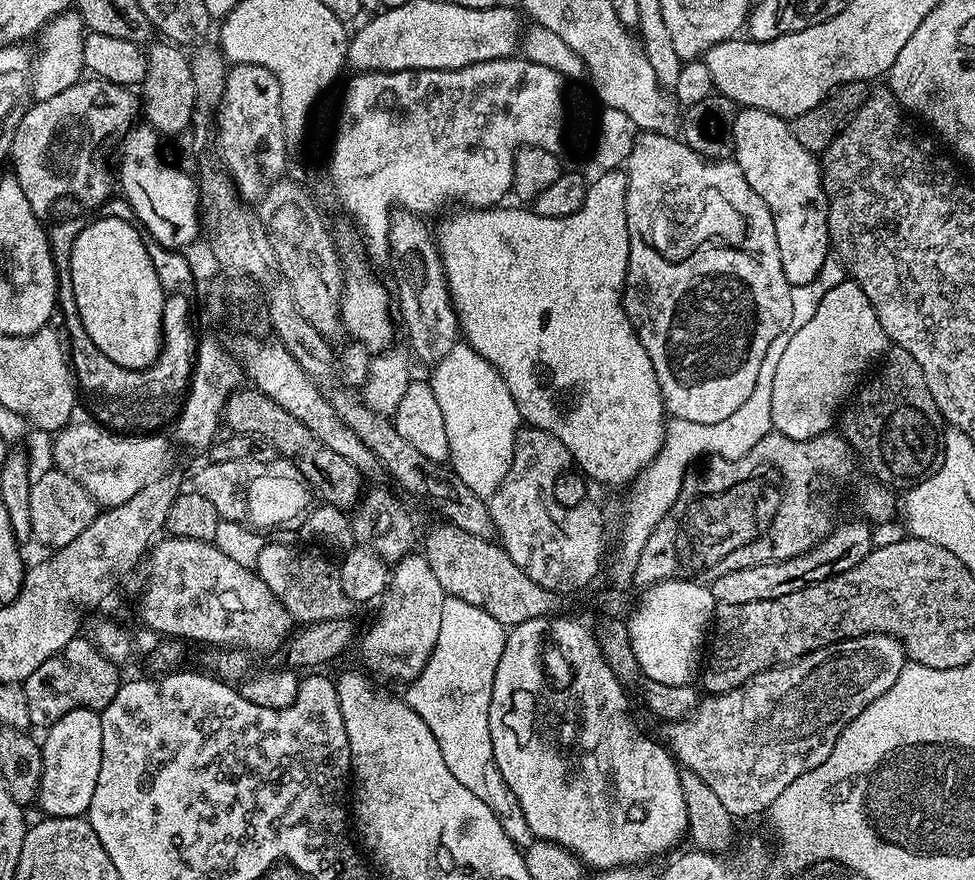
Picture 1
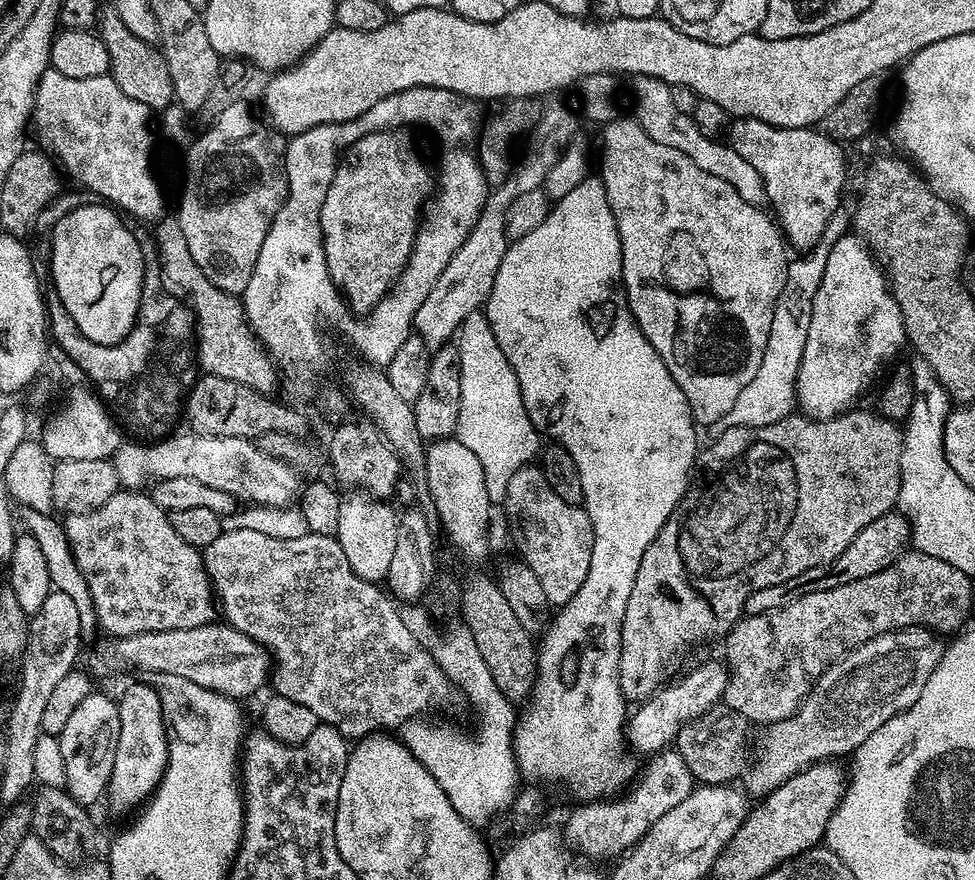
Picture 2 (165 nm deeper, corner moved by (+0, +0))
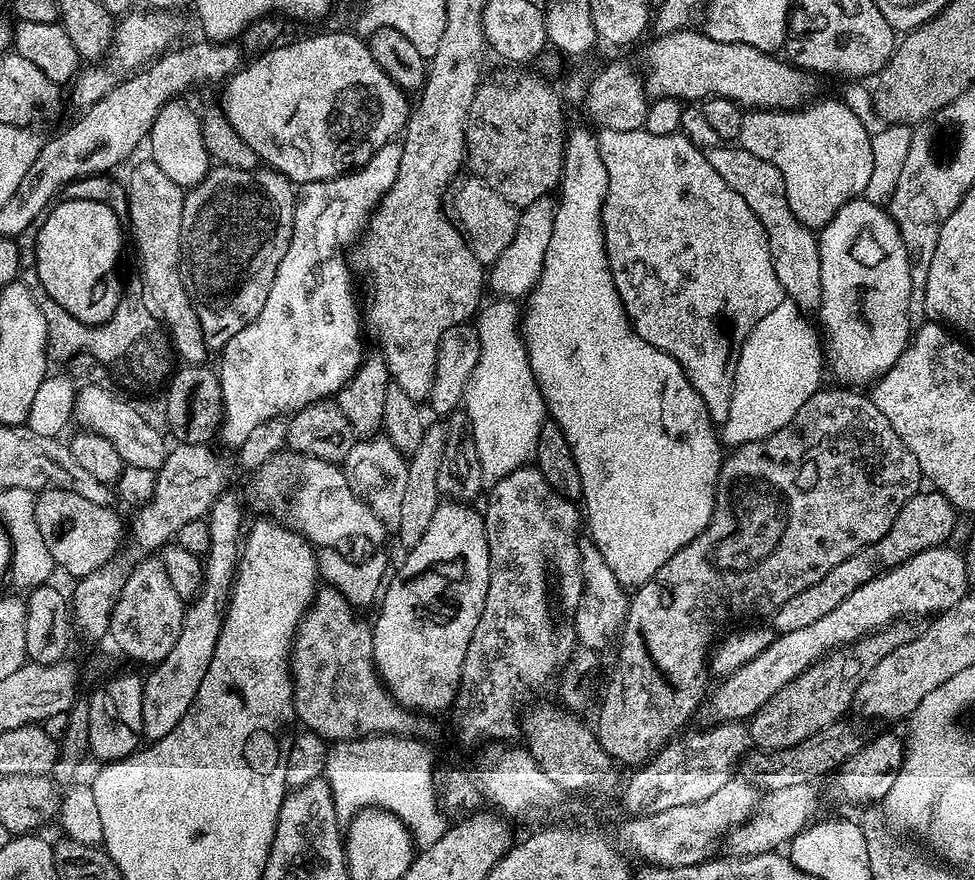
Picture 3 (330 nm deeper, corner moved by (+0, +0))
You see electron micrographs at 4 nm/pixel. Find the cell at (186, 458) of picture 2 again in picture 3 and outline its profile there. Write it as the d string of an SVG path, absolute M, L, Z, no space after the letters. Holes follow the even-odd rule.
M281 450L275 455L269 457L267 461L259 468L255 469L251 473L252 481L248 484L248 496L252 499L252 504L256 508L269 508L272 512L284 512L288 508L288 520L287 523L291 525L295 531L299 532L309 544L317 547L343 547L348 543L350 538L364 538L366 541L375 544L375 549L383 549L385 547L384 542L384 528L386 528L385 521L378 518L378 514L374 514L374 510L370 510L370 506L366 506L366 502L362 502L362 498L358 498L358 494L354 494L354 490L350 490L350 486L346 482L344 477L344 469L340 464L331 464L326 462L322 458L314 458L313 456L301 456L291 450Z

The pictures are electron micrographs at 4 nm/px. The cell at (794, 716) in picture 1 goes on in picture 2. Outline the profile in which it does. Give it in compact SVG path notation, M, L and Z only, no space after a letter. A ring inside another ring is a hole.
M899 628L897 632L878 634L870 638L870 642L859 644L856 649L835 660L813 684L805 700L801 700L800 708L790 718L782 718L778 722L767 725L763 729L760 741L755 741L754 755L742 777L742 788L749 797L763 798L769 796L775 788L785 784L794 774L806 770L811 764L831 761L833 758L844 758L856 751L878 726L890 722L899 712L905 712L914 702L918 702L918 694L922 694L922 686L926 686L926 678L934 674L934 666L944 657L945 641L938 638L930 628Z

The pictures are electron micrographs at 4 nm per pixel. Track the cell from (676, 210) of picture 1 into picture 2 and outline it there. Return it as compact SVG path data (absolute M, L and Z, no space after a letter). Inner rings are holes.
M634 118L612 120L605 123L602 130L604 157L600 160L598 175L606 186L606 198L618 226L624 295L628 297L637 326L647 339L652 337L652 328L656 328L656 340L664 340L668 328L704 328L704 336L702 340L698 338L692 356L694 380L700 382L702 388L698 386L700 392L694 394L694 386L688 386L688 380L679 380L678 390L686 394L697 425L710 426L730 414L734 402L738 402L738 394L750 386L762 366L776 299L782 294L788 277L790 252L784 233L779 223L763 212L763 207L746 202L730 182L722 178L712 180L714 174L706 174L702 166L694 166L682 150L654 142Z

